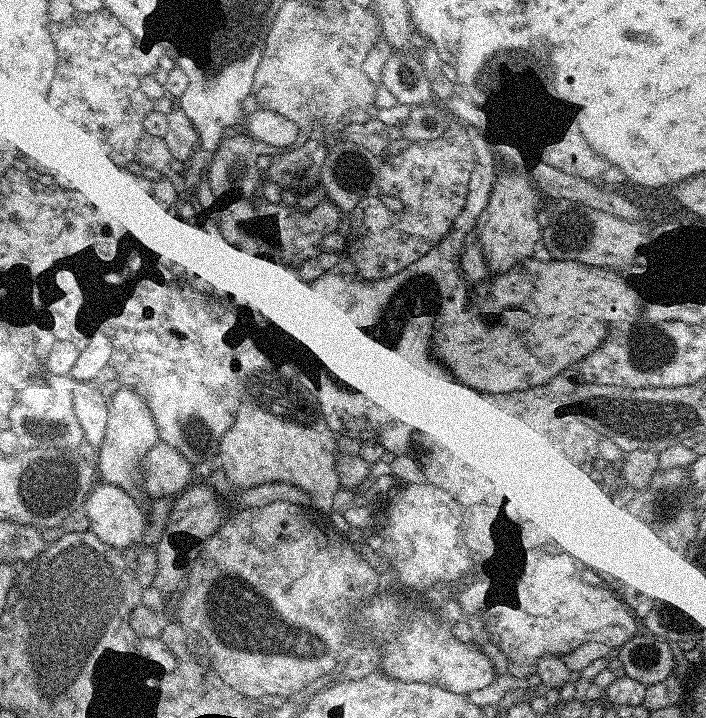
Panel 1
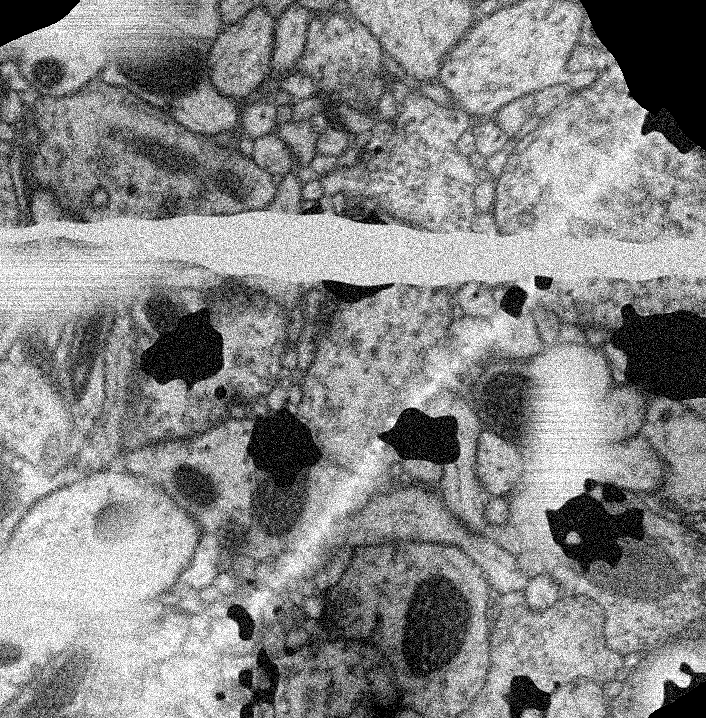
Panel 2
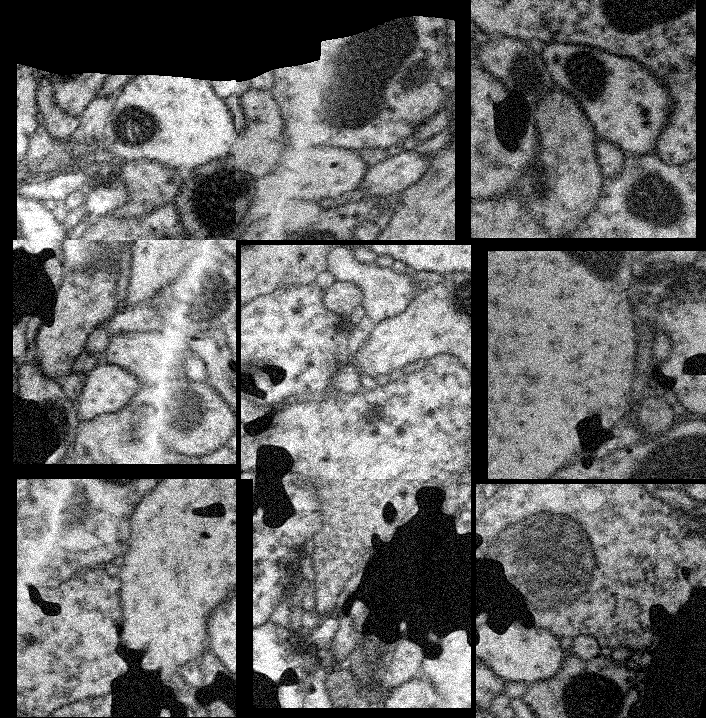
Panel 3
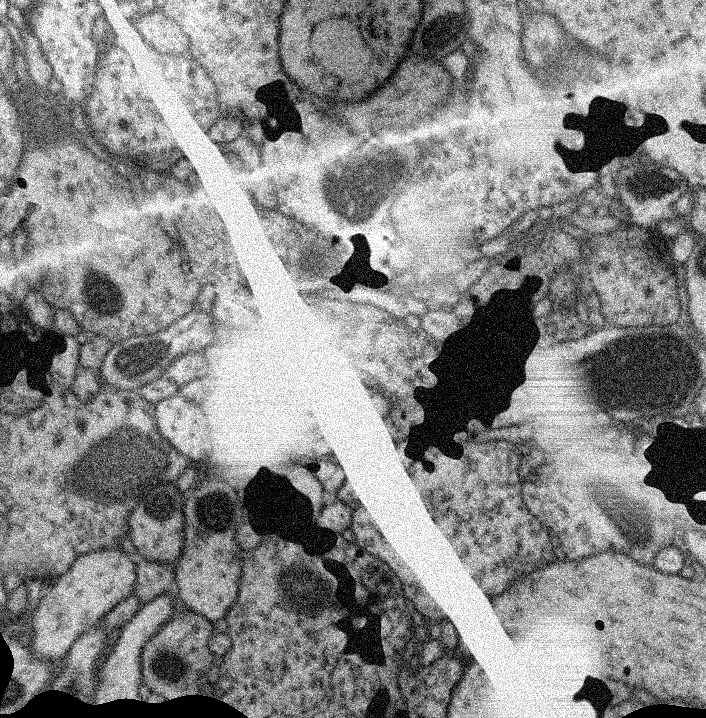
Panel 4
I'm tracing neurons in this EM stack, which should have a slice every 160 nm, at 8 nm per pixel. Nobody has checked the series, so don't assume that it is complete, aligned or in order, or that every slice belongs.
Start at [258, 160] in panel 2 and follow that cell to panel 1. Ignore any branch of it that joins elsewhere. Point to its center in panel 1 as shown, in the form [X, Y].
[182, 137]

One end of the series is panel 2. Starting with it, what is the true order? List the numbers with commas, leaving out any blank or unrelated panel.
2, 1, 4, 3

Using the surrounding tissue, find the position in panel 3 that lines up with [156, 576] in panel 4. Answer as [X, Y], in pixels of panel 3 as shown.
[495, 691]

